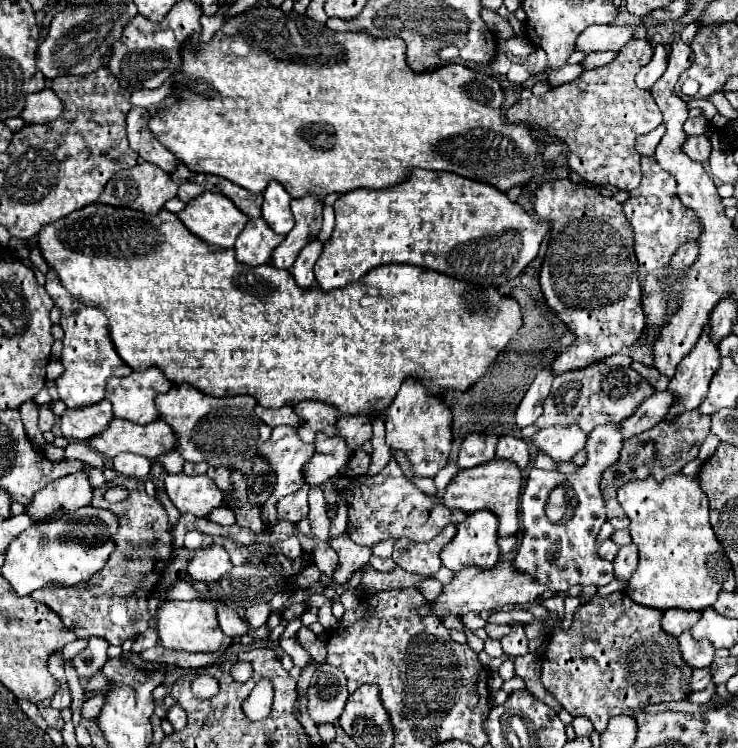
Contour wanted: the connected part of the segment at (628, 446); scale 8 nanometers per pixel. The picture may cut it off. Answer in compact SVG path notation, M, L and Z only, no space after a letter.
M686 411L684 415L678 415L678 419L672 419L672 423L660 421L652 429L624 441L620 459L604 473L600 483L604 501L606 501L606 511L608 511L606 515L608 515L608 521L614 525L614 529L620 529L620 503L616 499L616 491L624 483L634 479L646 479L652 475L658 481L662 481L664 477L678 473L688 461L698 457L698 449L702 441L708 437L708 433L710 433L710 417L702 415L700 411Z

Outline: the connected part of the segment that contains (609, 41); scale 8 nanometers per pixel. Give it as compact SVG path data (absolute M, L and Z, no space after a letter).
M592 25L576 41L576 51L598 53L598 51L618 51L630 37L634 27L616 27L616 25Z

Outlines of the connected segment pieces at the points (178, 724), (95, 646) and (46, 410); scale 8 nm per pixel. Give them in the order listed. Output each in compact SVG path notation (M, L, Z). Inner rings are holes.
M174 705L170 711L168 711L168 721L172 723L174 731L182 731L188 723L188 717L186 717L186 711L180 707L180 705Z
M92 637L88 639L88 647L82 649L74 659L72 659L72 667L78 673L80 679L90 679L96 673L100 673L100 669L104 667L108 655L106 655L108 643L100 637Z
M42 405L42 407L40 407L40 421L38 421L40 431L52 431L54 423L56 423L56 417L54 417L52 409L50 409L48 405Z

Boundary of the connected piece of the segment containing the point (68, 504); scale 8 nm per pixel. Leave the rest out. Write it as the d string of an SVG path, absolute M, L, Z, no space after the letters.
M76 471L72 475L66 475L64 479L58 479L56 483L48 483L48 487L40 489L32 503L28 505L28 515L34 521L50 519L58 515L58 509L64 509L66 513L76 511L78 507L84 507L92 501L92 483L88 479L86 471Z

